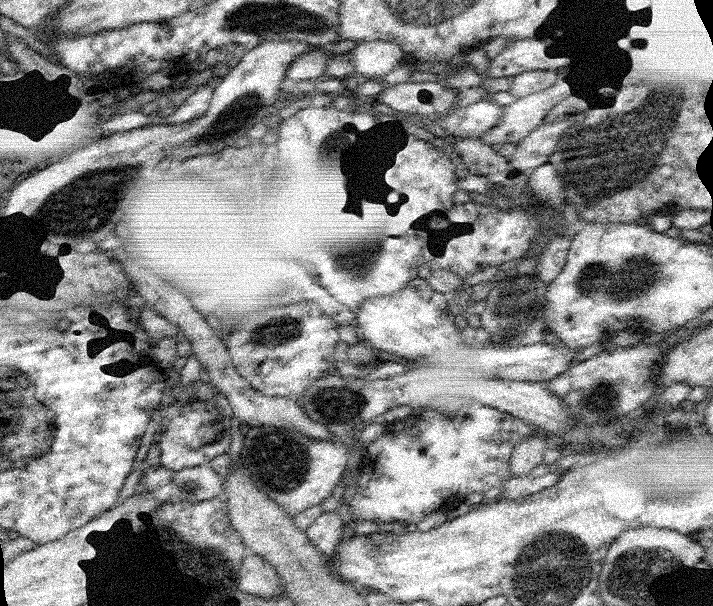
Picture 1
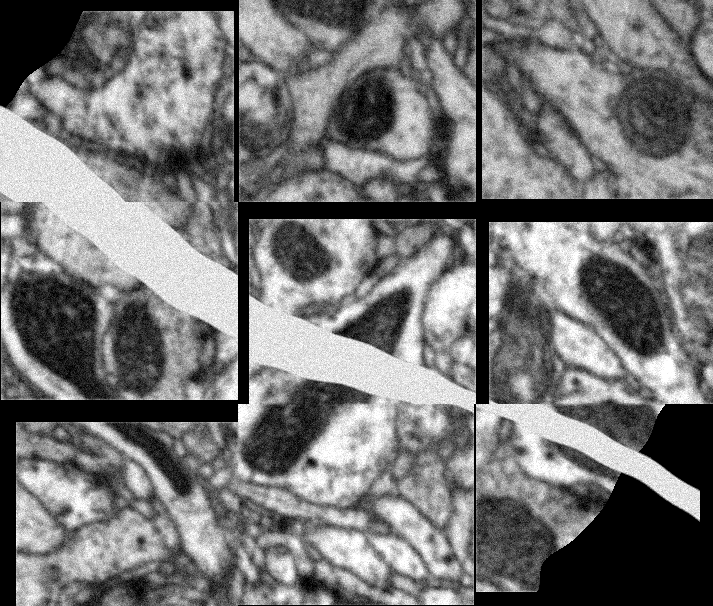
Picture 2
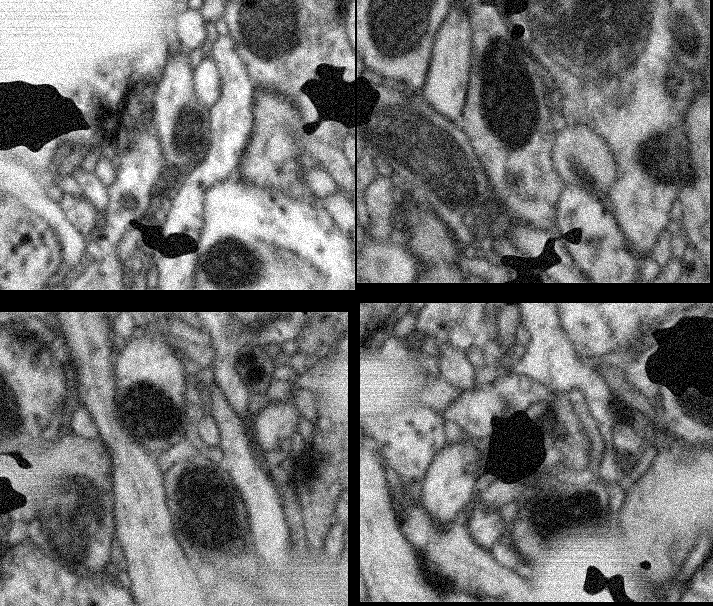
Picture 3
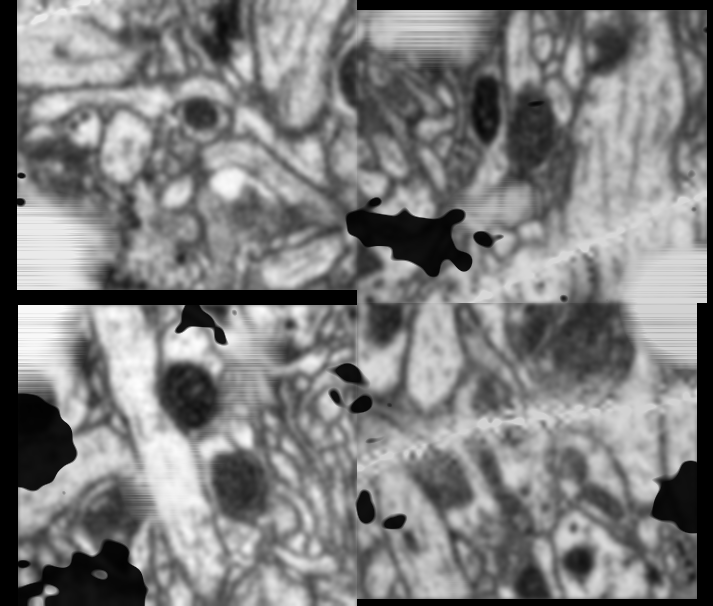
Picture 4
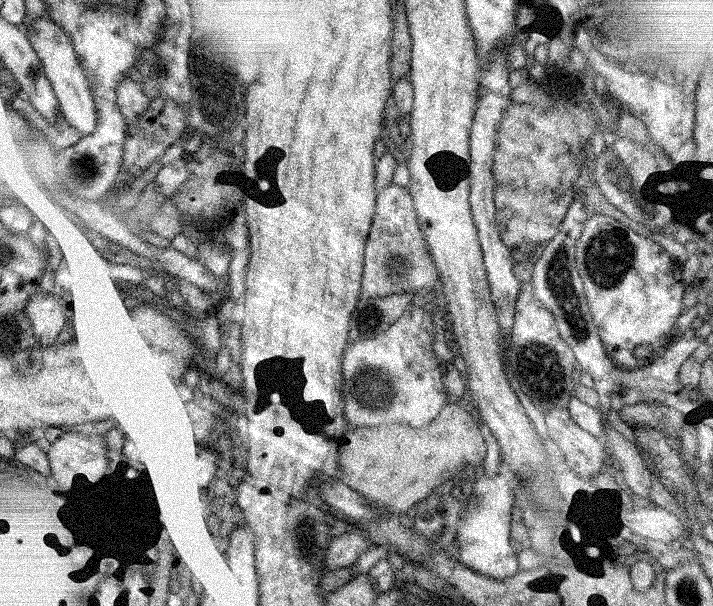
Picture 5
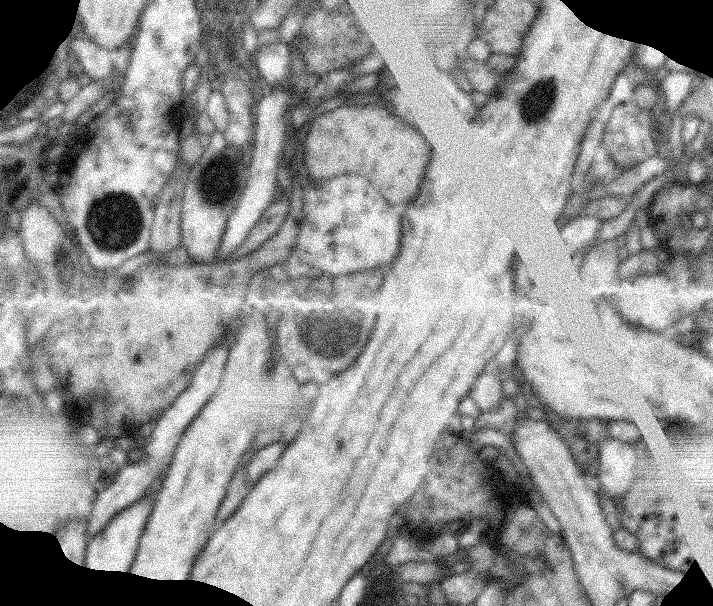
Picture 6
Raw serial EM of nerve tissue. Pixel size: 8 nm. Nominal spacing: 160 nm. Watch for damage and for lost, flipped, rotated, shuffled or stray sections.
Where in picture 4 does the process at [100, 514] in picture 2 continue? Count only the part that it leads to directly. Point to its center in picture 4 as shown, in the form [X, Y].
[84, 129]

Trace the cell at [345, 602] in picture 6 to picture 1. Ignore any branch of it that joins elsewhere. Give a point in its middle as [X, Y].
[474, 121]

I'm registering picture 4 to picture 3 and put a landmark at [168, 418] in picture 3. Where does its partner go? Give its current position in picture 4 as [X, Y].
[203, 409]

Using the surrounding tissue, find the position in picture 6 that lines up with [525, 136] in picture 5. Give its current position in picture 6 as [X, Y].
[160, 376]

